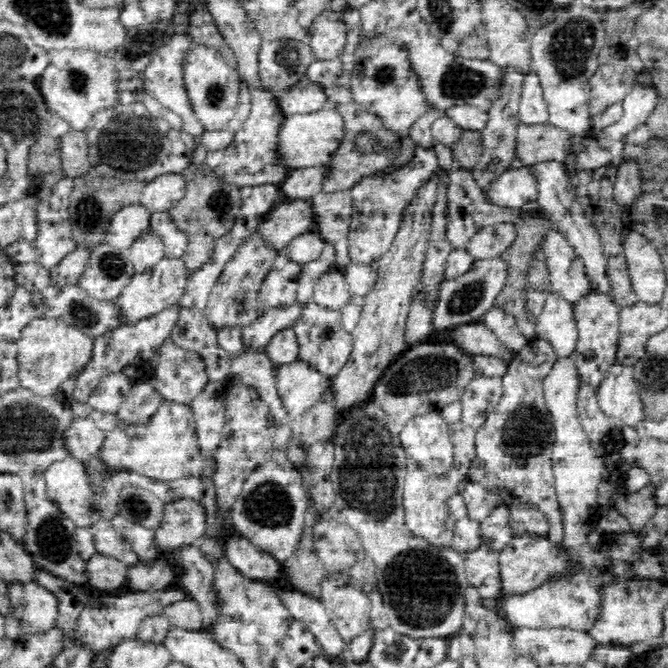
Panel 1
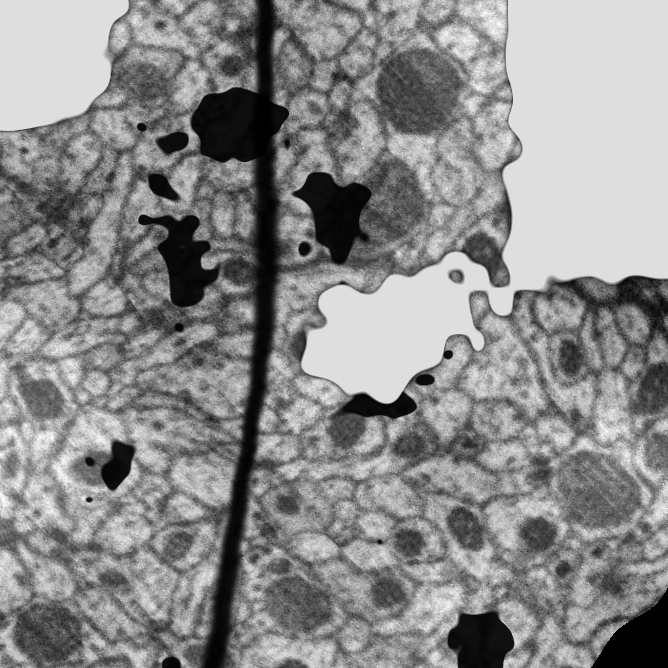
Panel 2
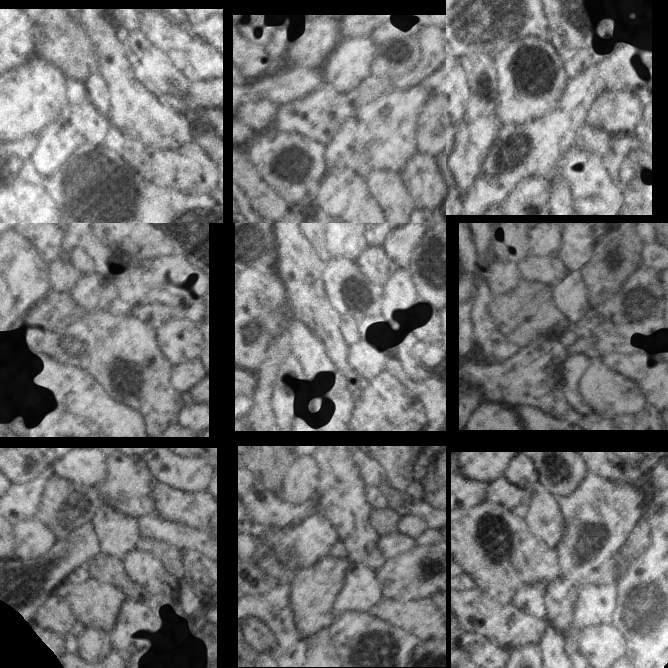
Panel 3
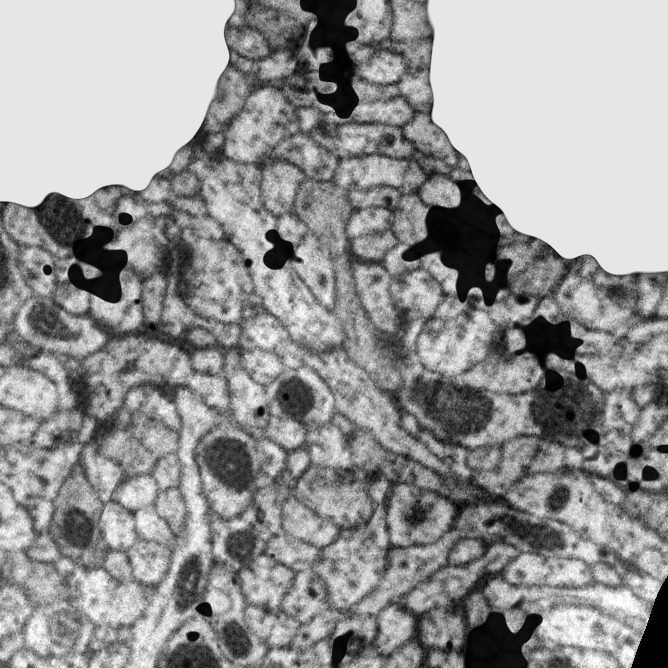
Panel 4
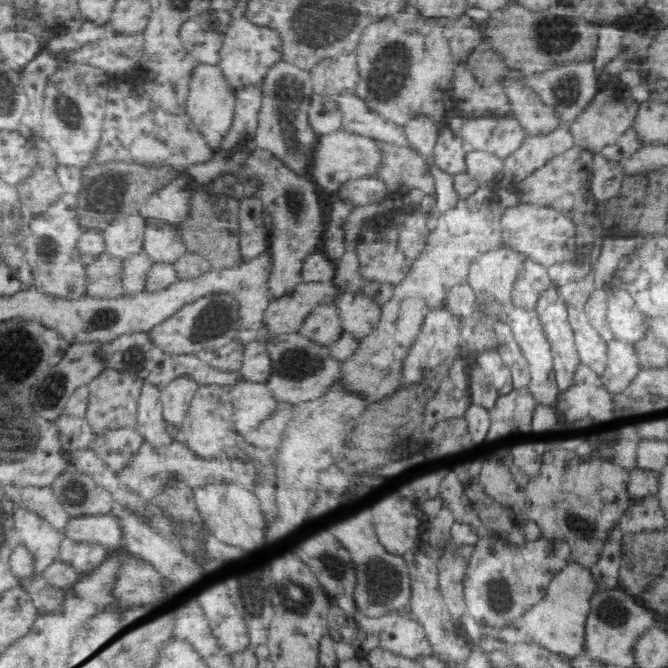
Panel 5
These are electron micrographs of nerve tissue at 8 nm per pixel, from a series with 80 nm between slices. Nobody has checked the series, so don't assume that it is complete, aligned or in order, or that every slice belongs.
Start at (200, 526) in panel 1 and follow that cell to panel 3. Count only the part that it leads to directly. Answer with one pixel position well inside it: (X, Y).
(345, 67)

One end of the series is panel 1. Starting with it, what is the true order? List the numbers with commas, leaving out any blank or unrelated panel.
1, 2, 3, 4, 5

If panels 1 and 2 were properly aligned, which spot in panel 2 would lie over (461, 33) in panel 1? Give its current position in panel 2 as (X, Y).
(7, 433)

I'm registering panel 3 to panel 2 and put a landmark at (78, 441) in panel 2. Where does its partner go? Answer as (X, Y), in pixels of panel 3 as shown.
(466, 542)

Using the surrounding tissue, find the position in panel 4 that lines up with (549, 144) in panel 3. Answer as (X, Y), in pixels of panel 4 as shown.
(152, 618)

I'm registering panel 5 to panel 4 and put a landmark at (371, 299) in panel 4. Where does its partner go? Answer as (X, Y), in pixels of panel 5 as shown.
(436, 407)

